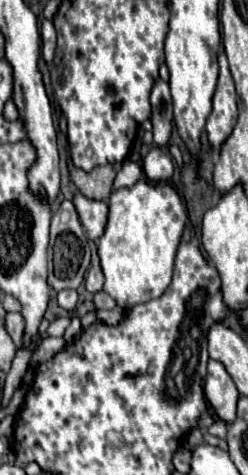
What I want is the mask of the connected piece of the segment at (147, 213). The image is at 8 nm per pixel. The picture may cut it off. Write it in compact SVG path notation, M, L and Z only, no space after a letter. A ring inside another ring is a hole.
M140 178L130 188L114 190L104 236L98 240L98 256L106 282L102 290L110 294L120 308L158 298L172 280L176 250L186 226L186 208L178 192L166 182L148 182Z

